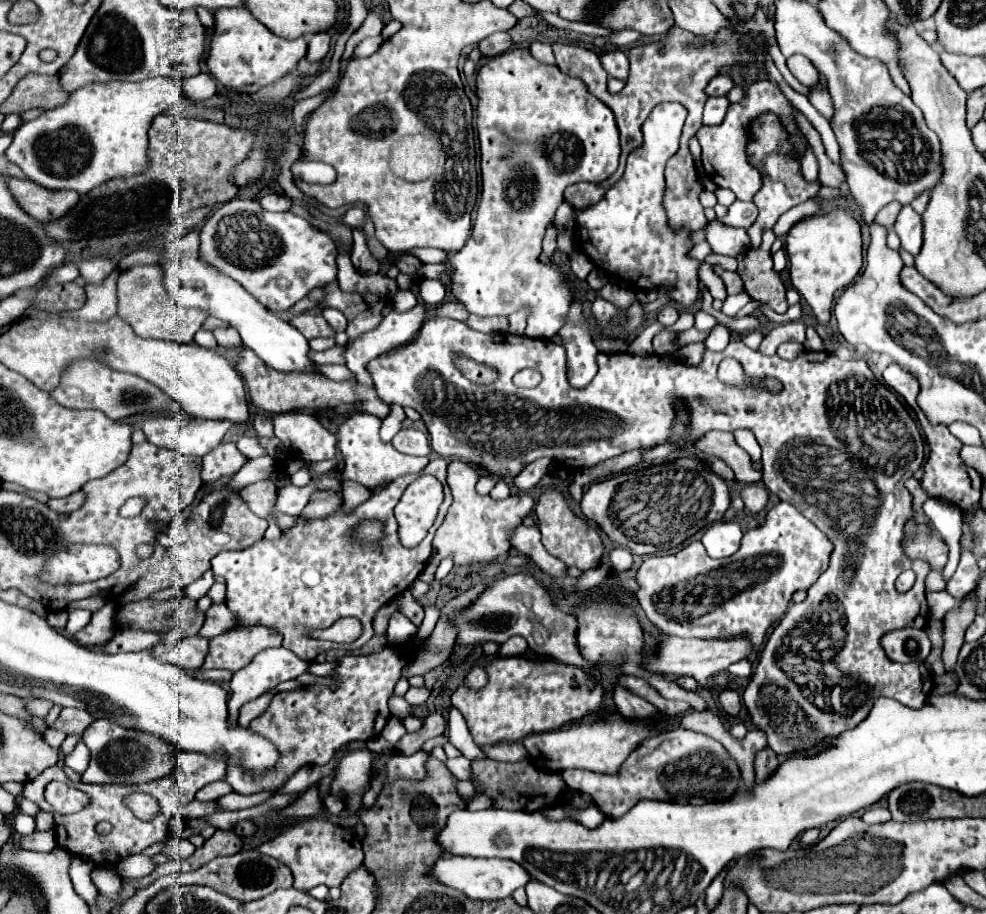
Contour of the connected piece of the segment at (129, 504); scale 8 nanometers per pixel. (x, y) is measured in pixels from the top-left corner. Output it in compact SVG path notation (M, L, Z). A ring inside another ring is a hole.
M132 497L132 499L128 499L128 501L120 507L119 513L122 517L136 517L141 513L145 504L146 499L142 499L142 497Z

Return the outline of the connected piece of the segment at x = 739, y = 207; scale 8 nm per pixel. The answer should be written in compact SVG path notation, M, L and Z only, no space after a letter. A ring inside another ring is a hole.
M736 200L728 209L728 215L720 221L726 225L748 229L756 220L758 213L758 208L752 201Z

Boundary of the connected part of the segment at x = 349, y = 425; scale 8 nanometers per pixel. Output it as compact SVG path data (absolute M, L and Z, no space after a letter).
M352 413L338 425L338 449L342 451L344 459L344 479L352 479L362 483L368 489L374 489L384 479L394 479L404 473L420 473L428 465L428 457L412 457L396 451L390 443L382 443L380 431L382 419L370 413Z

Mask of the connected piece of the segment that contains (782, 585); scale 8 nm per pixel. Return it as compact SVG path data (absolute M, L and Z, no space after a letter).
M778 503L768 511L766 523L746 531L740 549L732 557L710 559L701 541L691 541L682 551L666 557L648 557L636 573L636 597L646 613L646 617L664 633L674 637L710 637L728 639L740 633L748 633L756 645L756 653L764 643L766 631L774 621L778 621L792 599L796 589L808 589L816 583L816 577L828 569L828 557L832 553L832 541L798 509L790 503Z

